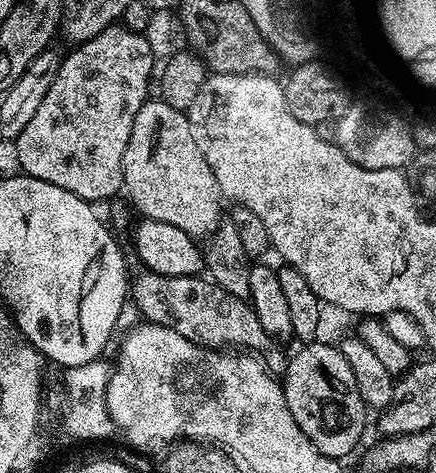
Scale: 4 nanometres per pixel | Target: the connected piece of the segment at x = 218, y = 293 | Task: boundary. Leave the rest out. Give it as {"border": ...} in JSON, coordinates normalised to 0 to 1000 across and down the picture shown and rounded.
{"border":[[[333,571],[319,577],[310,592],[305,586],[296,594],[294,617],[307,647],[337,679],[404,698],[404,706],[445,727],[461,727],[466,736],[562,740],[594,755],[622,791],[644,789],[654,780],[658,746],[647,746],[638,738],[644,734],[615,706],[606,706],[596,672],[587,672],[583,653],[564,634],[541,630],[541,622],[523,622],[523,613],[461,581],[369,584]]]}

